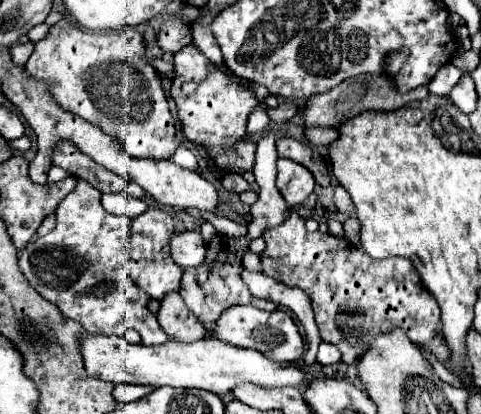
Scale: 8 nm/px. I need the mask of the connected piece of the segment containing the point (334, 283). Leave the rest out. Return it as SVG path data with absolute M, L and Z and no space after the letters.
M291 211L289 217L269 231L263 231L263 239L267 243L265 251L261 253L261 263L265 275L289 285L303 289L309 299L315 313L315 323L319 327L321 339L325 343L335 345L341 351L341 361L345 365L353 365L359 361L359 357L373 345L373 339L381 333L391 331L393 327L399 327L405 331L405 335L419 345L419 349L429 351L435 355L435 359L443 365L449 363L451 351L447 347L447 341L441 331L441 313L435 297L427 289L423 289L419 275L415 273L415 267L405 257L389 257L389 259L371 259L363 249L353 247L349 241L341 237L333 237L329 233L307 233L303 219Z

